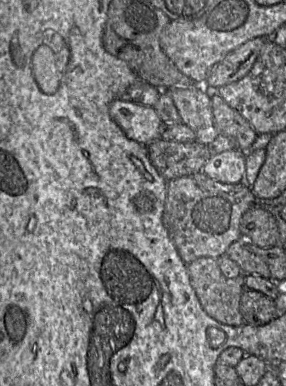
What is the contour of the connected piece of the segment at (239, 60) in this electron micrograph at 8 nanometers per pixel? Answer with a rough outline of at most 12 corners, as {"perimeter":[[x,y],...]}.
{"perimeter":[[255,38],[230,52],[204,87],[220,88],[245,77],[268,38]]}

